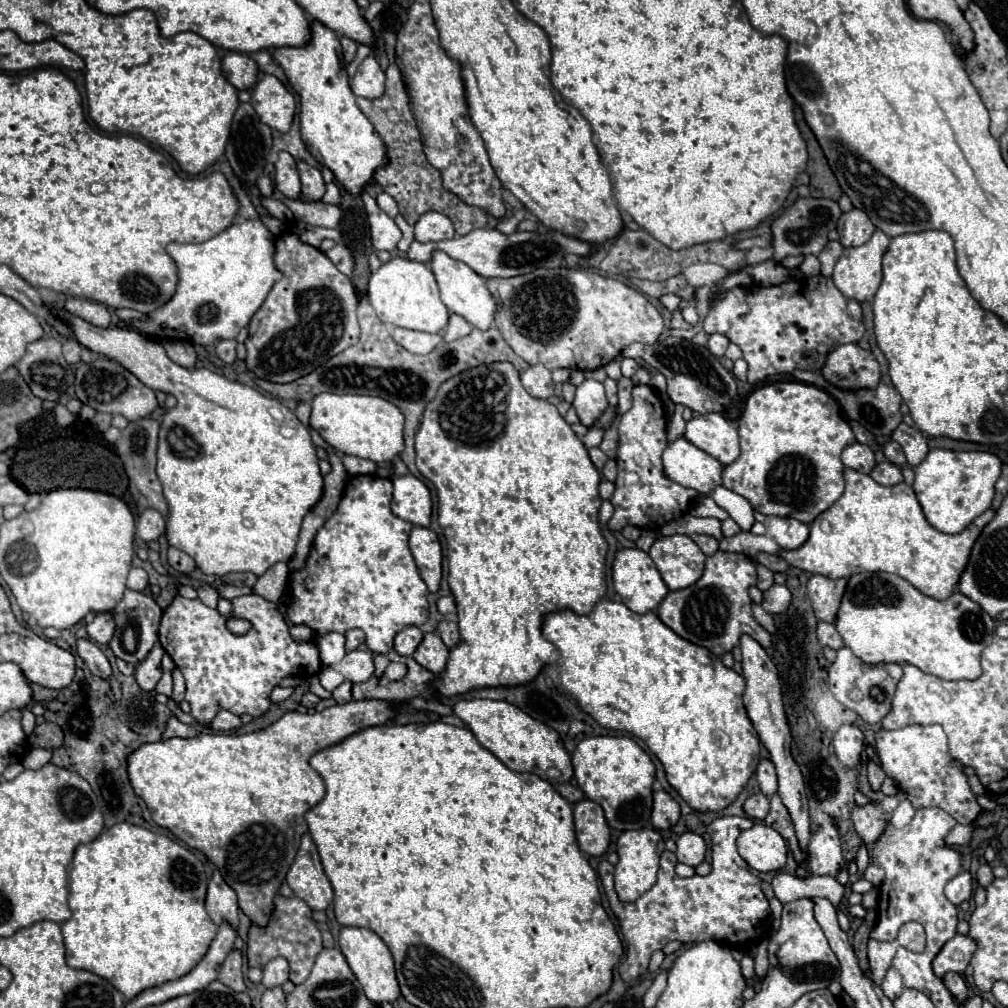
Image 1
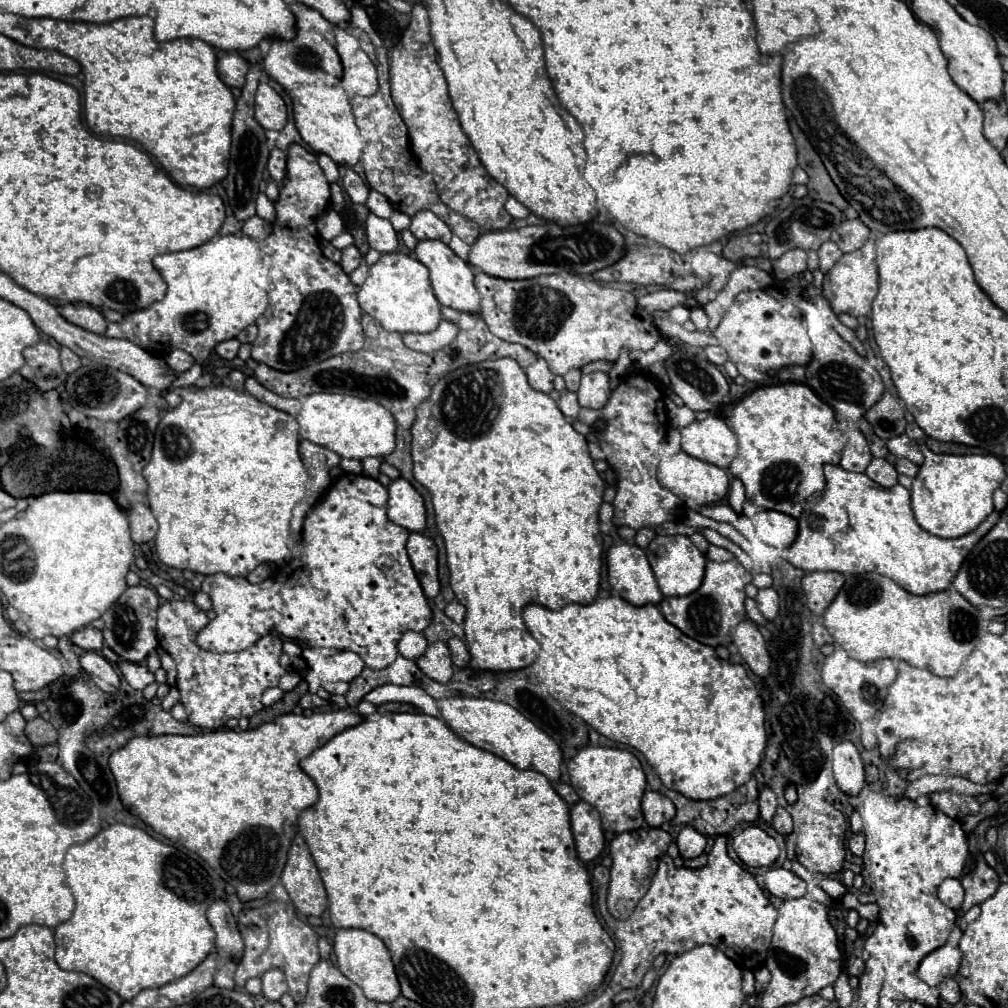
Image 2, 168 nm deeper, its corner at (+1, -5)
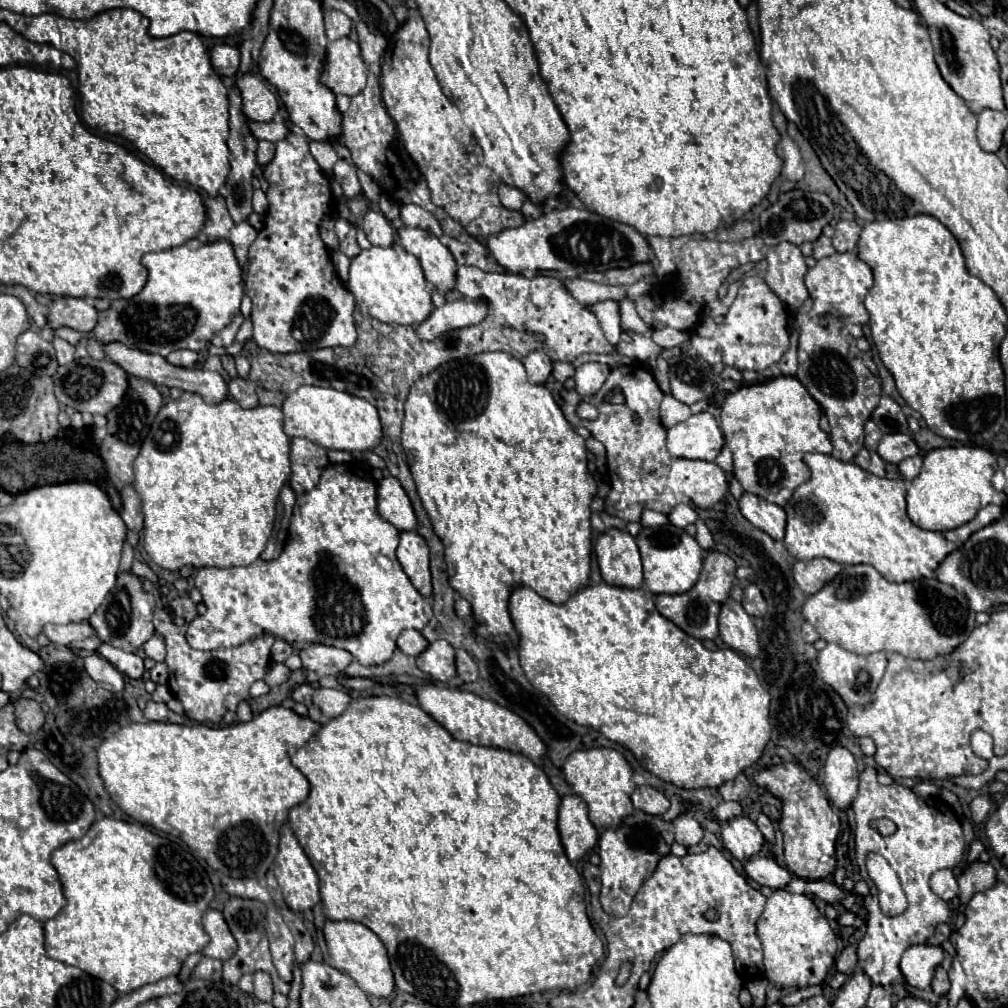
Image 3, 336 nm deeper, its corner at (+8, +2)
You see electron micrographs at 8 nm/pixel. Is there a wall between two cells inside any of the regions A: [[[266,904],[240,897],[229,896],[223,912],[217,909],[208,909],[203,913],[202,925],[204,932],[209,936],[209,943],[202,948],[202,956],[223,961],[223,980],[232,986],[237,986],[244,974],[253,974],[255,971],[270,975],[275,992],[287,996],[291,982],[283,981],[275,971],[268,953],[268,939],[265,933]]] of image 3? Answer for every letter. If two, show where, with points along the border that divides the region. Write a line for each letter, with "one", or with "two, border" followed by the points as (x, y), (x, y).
A: two, border (223, 912), (223, 919), (236, 942), (236, 950), (223, 961)

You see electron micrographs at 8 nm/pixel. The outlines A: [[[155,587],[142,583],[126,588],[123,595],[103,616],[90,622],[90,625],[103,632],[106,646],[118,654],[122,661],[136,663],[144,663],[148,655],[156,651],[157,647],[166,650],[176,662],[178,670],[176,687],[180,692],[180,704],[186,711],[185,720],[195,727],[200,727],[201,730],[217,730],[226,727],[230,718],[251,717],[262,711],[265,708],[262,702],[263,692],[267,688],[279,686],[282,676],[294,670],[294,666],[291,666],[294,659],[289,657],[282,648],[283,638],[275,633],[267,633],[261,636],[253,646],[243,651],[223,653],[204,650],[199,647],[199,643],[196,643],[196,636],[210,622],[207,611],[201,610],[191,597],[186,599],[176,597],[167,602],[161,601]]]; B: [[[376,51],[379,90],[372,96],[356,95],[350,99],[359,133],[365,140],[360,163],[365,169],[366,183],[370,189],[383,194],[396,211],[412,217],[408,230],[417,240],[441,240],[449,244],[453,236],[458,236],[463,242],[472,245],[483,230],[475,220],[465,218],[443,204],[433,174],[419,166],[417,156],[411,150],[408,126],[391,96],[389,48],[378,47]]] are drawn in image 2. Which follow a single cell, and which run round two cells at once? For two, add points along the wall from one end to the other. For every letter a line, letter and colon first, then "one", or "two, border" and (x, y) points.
A: two, border (161, 601), (157, 606), (155, 616), (158, 646)
B: two, border (412, 217), (421, 209), (430, 209), (454, 235)

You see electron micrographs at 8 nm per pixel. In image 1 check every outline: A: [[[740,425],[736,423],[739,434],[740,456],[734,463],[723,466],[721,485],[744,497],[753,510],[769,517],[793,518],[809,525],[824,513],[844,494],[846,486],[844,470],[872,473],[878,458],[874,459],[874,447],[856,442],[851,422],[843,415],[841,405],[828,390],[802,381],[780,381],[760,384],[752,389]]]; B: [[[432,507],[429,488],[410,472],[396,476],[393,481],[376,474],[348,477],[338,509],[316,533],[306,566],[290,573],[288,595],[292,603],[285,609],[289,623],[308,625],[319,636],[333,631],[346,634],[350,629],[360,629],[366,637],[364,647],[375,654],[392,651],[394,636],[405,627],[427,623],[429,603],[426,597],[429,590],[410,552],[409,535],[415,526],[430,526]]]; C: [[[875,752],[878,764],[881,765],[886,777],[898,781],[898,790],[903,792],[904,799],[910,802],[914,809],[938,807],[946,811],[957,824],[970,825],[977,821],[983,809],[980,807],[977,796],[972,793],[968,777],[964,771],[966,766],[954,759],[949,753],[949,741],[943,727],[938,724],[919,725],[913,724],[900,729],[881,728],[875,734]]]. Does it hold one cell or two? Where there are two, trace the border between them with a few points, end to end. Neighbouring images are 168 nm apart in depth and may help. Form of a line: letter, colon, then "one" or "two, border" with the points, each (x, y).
A: two, border (855, 442), (849, 444), (841, 452), (840, 459), (844, 468)
B: two, border (393, 481), (390, 509), (414, 526)
C: one

